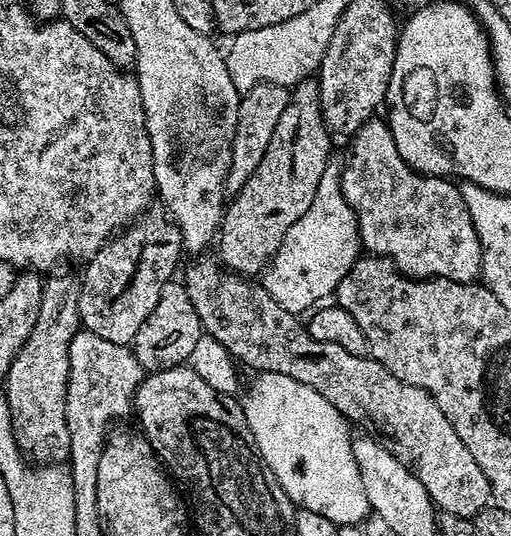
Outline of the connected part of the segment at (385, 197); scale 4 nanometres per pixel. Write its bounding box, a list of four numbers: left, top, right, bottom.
[342,120,482,282]

